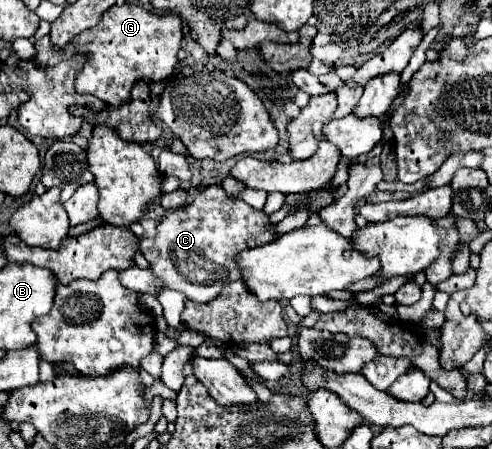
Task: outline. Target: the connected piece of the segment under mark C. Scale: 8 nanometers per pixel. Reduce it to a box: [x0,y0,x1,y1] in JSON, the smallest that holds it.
[140,185,276,303]

